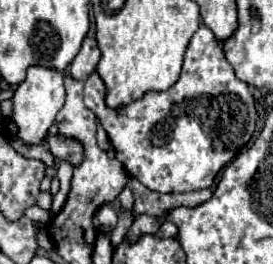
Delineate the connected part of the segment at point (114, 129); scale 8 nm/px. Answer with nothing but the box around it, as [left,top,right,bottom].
[84,27,256,193]

